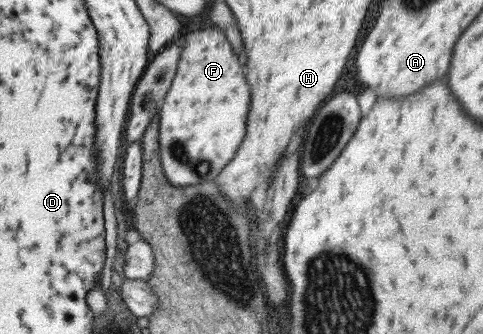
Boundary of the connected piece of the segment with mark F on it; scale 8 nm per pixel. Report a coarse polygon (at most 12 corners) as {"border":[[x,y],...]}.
{"border":[[221,31],[185,37],[157,113],[171,186],[214,182],[249,87]]}

